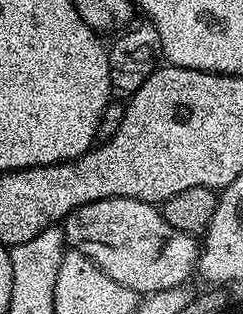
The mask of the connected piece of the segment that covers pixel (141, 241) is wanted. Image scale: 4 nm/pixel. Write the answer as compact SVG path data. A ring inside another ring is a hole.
M105 198L104 200L96 200L92 204L84 204L80 208L76 208L64 219L64 233L69 246L69 249L79 250L88 258L95 262L98 267L104 271L112 280L117 284L122 284L125 288L132 289L139 296L145 296L148 294L155 294L156 292L164 292L165 290L171 290L177 286L182 286L185 283L185 278L190 278L195 273L195 266L186 266L186 260L184 260L184 266L178 266L178 238L176 236L177 229L172 228L172 224L168 224L168 220L164 220L161 209L157 205L149 202L141 202L135 198Z

